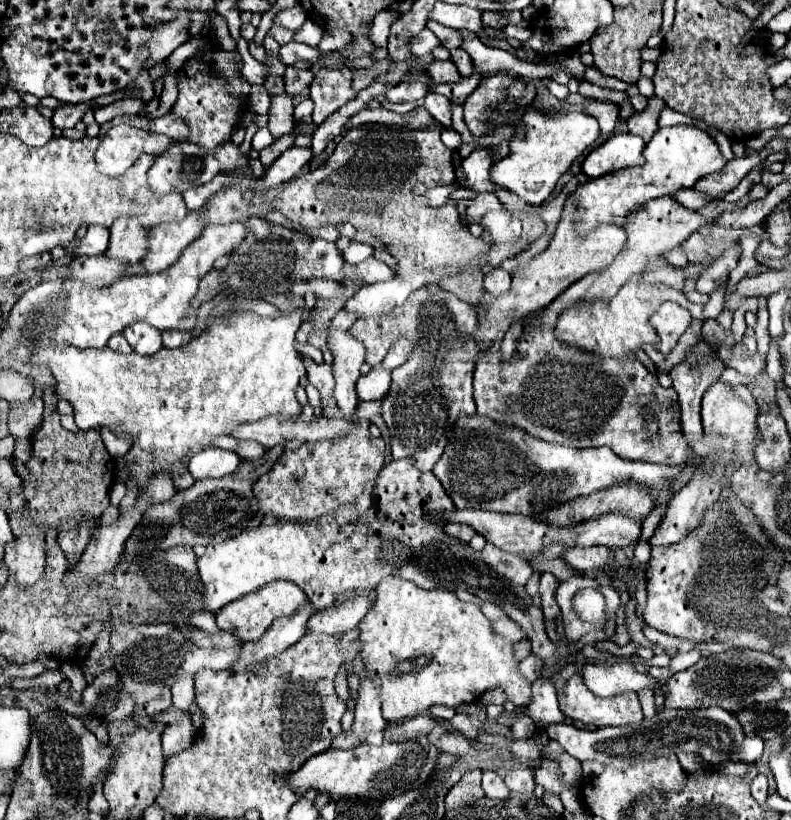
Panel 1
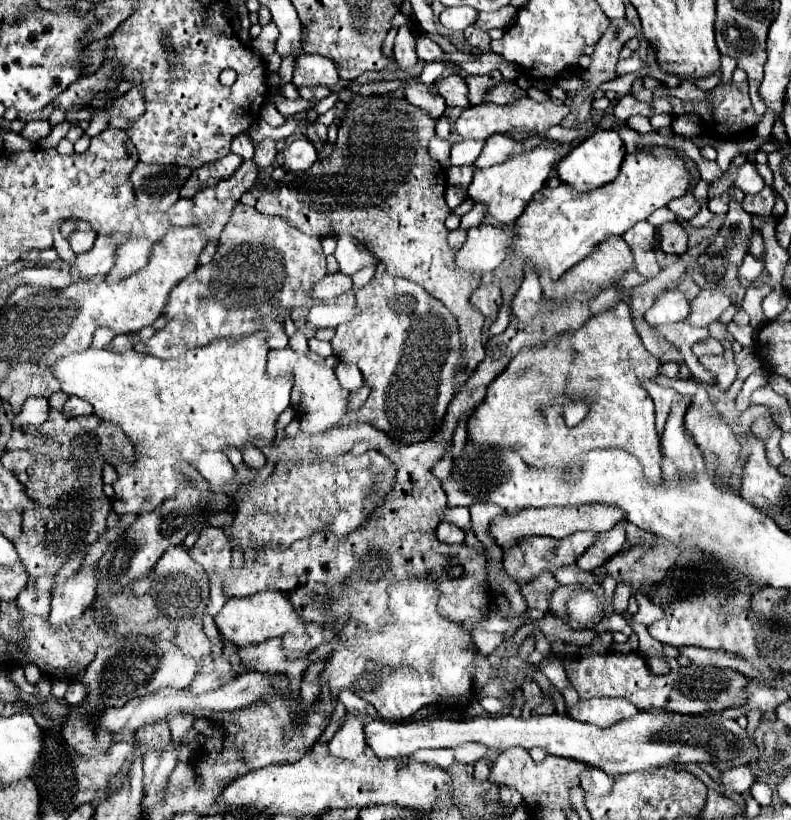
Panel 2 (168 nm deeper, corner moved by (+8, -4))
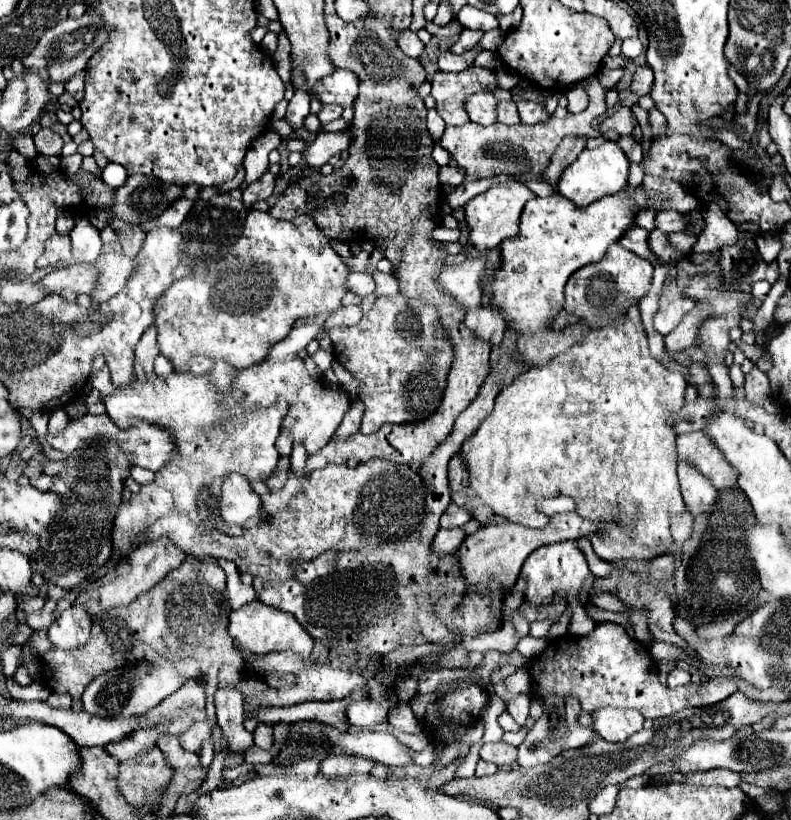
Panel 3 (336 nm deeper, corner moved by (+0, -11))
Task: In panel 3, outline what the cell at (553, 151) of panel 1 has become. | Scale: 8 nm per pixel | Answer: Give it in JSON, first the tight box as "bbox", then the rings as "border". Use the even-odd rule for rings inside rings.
{"bbox":[464,181,536,249],"border":[[[502,181],[498,185],[494,183],[488,191],[470,199],[466,203],[464,211],[466,211],[466,221],[468,221],[468,227],[470,227],[472,245],[476,249],[492,249],[500,241],[514,237],[518,233],[522,209],[524,209],[526,201],[530,201],[534,197],[536,197],[536,193],[532,189],[528,189],[522,181]]]}

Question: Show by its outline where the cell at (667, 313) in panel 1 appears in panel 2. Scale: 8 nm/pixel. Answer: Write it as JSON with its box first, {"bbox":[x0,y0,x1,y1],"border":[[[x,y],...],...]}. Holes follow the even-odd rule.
{"bbox":[644,290,690,326],"border":[[[664,290],[656,298],[652,308],[644,314],[644,318],[650,326],[662,326],[684,320],[688,312],[690,312],[690,304],[680,290]]]}

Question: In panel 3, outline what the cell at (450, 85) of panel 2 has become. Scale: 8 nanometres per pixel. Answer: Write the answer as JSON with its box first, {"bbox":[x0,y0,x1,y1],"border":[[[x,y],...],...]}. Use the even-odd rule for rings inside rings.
{"bbox":[466,91,496,125],"border":[[[478,91],[466,99],[466,113],[470,121],[488,125],[496,121],[496,97],[490,91]]]}

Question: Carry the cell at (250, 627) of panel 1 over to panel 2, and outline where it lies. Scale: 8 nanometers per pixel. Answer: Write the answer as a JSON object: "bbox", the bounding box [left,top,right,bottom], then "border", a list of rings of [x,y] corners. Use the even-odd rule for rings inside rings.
{"bbox":[214,590,304,648],"border":[[[274,590],[258,592],[258,594],[252,594],[252,596],[246,596],[246,598],[228,598],[224,608],[214,616],[214,622],[216,622],[218,630],[232,644],[236,644],[240,648],[260,644],[268,638],[276,638],[276,636],[282,636],[286,632],[292,632],[296,636],[304,634],[302,618],[294,612],[288,598],[284,598],[280,592],[274,592]]]}

